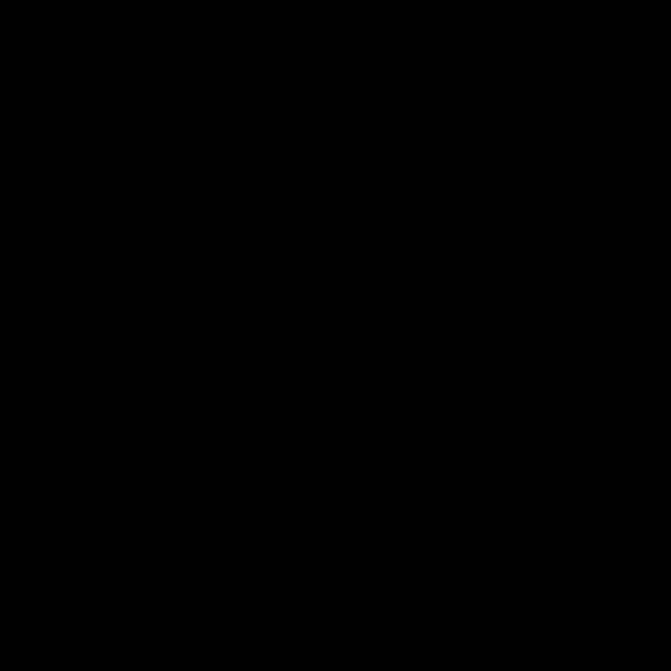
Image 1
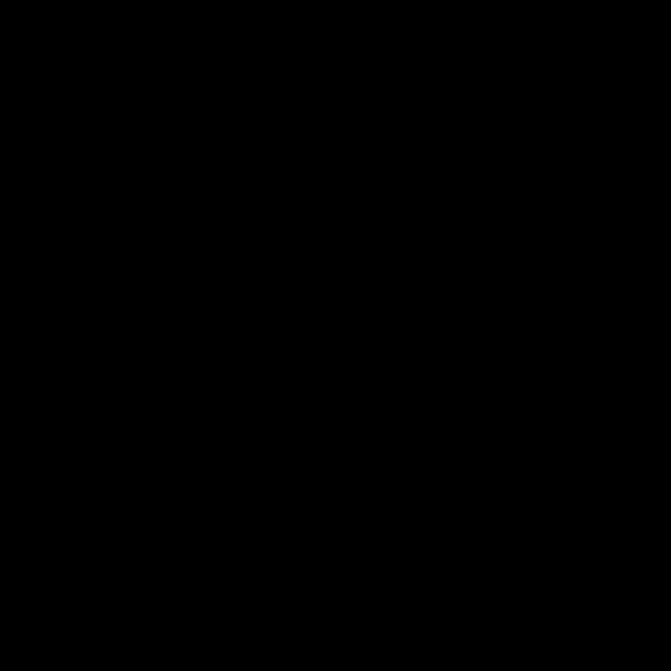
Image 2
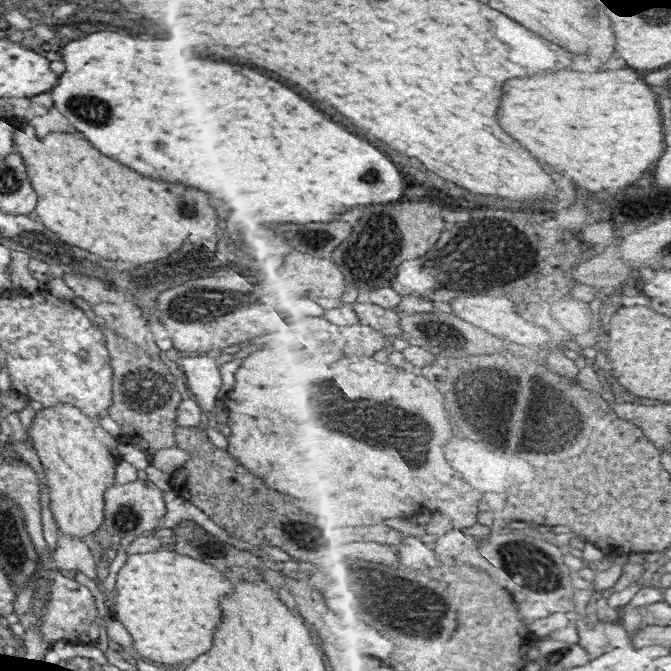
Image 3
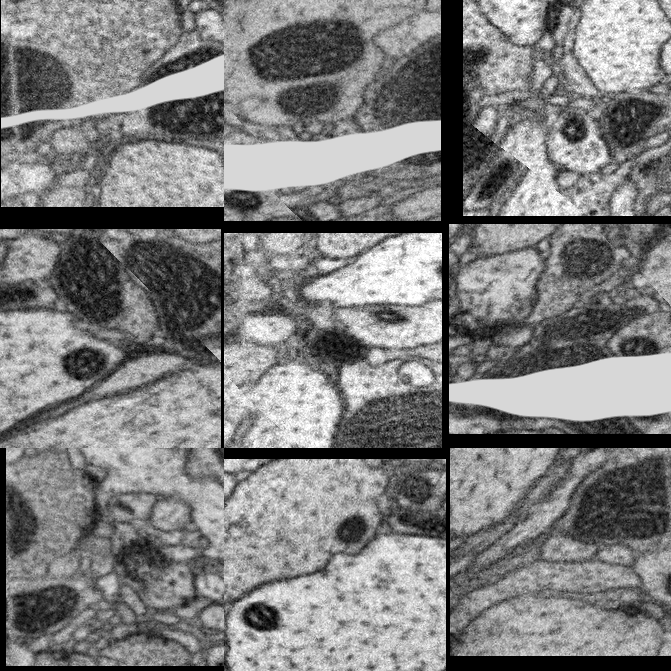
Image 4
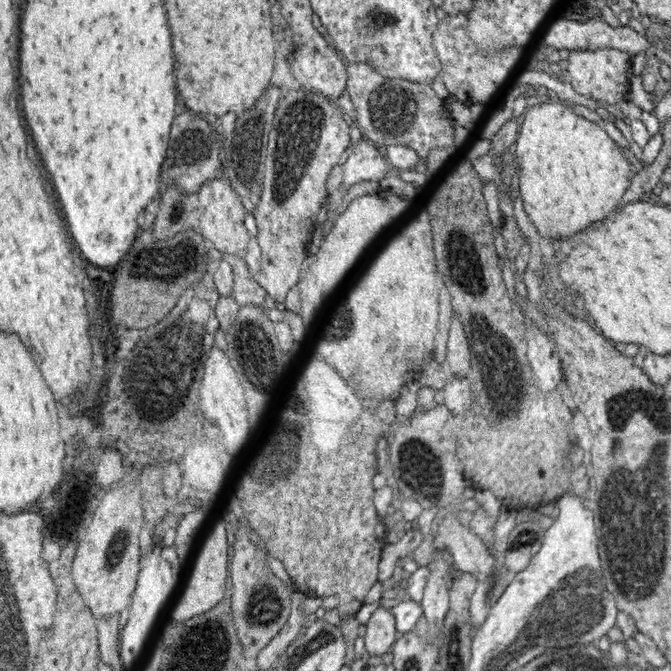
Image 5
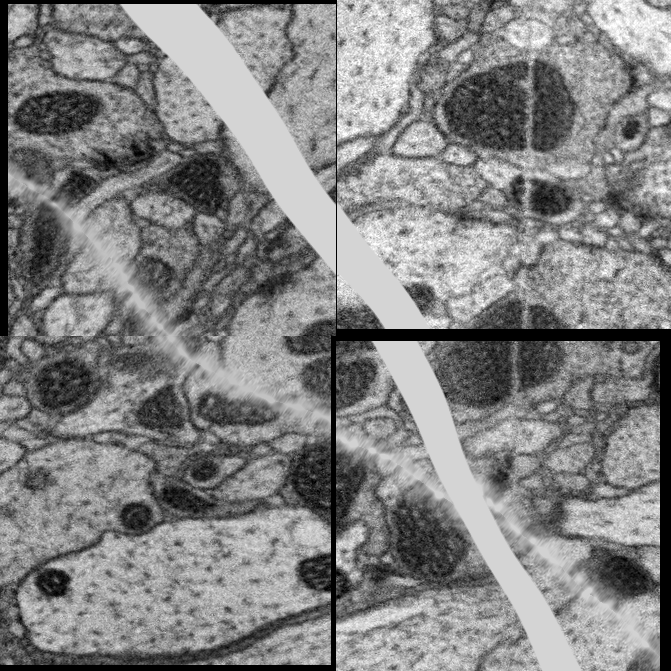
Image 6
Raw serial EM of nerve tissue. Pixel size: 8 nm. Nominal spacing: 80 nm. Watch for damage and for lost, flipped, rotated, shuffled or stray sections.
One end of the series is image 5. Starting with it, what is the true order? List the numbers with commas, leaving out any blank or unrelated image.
5, 3, 4, 6

